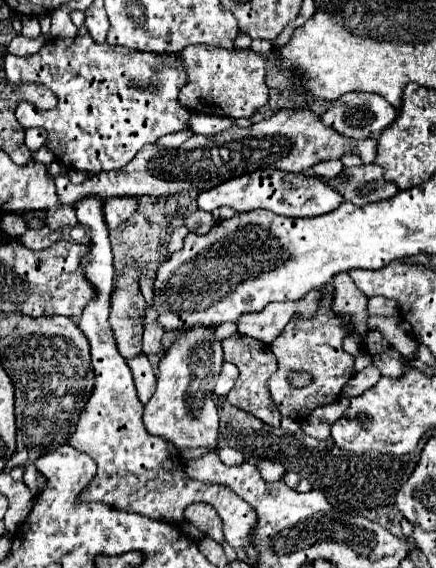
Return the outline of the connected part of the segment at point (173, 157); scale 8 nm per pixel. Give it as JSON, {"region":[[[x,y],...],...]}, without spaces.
{"region":[[[291,109],[291,111],[277,111],[273,117],[263,119],[251,127],[229,127],[213,137],[193,135],[181,147],[167,149],[161,145],[145,145],[125,169],[113,169],[109,173],[91,175],[89,181],[81,185],[73,185],[67,173],[59,173],[55,177],[59,203],[73,205],[75,201],[87,195],[99,197],[123,197],[123,195],[173,195],[177,191],[189,189],[213,189],[231,177],[253,173],[257,169],[285,169],[285,171],[309,171],[313,165],[327,161],[327,159],[341,159],[343,153],[357,153],[363,163],[373,163],[377,155],[375,139],[365,141],[351,141],[341,137],[333,129],[325,127],[321,119],[311,113],[309,109]]]}

